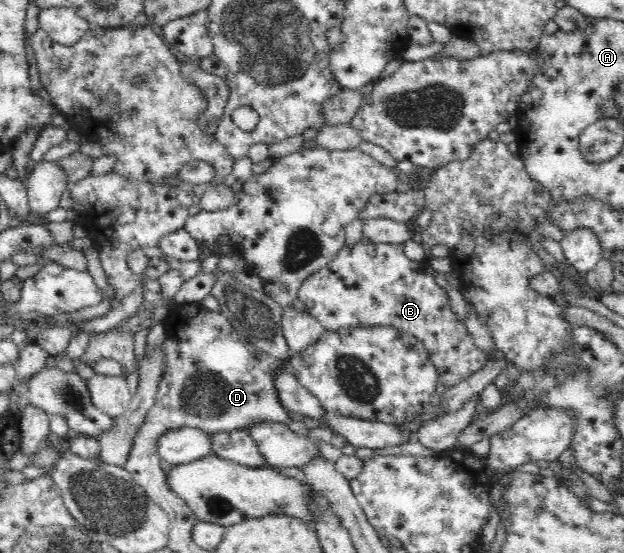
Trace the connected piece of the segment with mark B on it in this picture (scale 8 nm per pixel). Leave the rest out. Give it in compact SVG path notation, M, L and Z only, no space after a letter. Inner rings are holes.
M359 241L352 246L343 246L327 267L311 275L310 279L302 284L298 298L305 305L307 313L315 317L326 330L385 327L411 335L423 344L428 362L437 370L438 383L445 389L452 388L481 371L488 359L486 353L475 346L465 324L454 313L448 291L437 285L437 275L427 262L407 258L403 253L403 244L362 244Z

